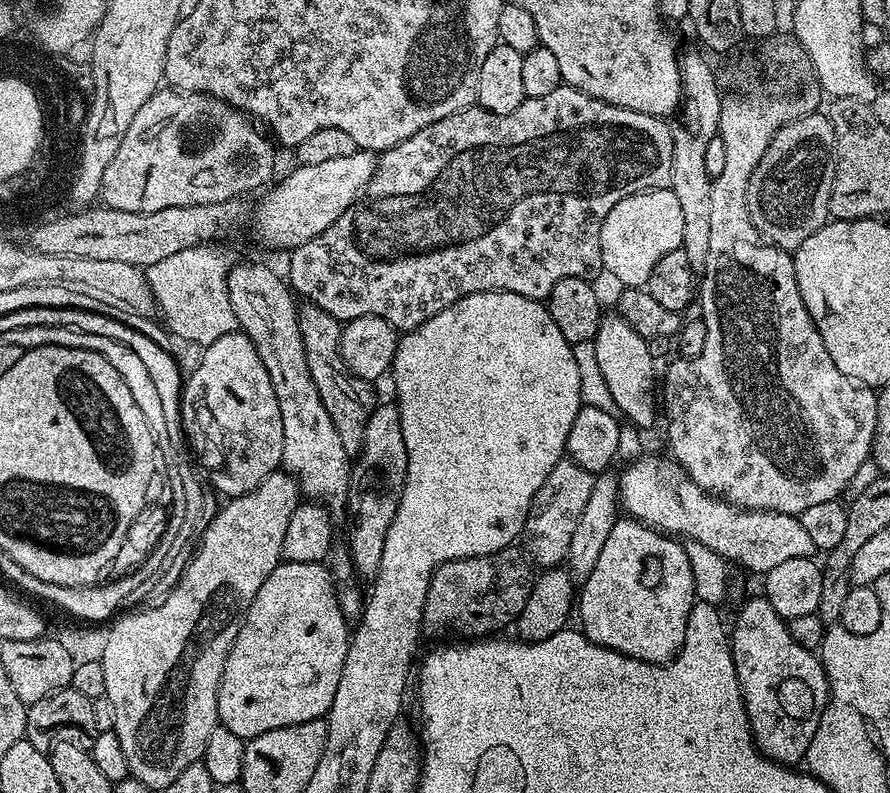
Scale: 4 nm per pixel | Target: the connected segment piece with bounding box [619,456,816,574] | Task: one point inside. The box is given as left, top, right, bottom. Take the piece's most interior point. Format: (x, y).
(658, 493)

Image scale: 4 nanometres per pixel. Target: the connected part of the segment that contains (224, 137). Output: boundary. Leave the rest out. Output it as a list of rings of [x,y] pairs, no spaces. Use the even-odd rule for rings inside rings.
[[[157,90],[143,106],[119,154],[110,158],[110,166],[102,174],[100,198],[103,207],[123,212],[157,212],[170,206],[198,206],[226,202],[224,196],[216,196],[216,168],[236,162],[236,158],[258,158],[260,154],[278,152],[277,145],[267,135],[263,136],[256,127],[257,121],[247,112],[241,112],[233,104],[227,104],[216,96],[201,92],[178,92]]]

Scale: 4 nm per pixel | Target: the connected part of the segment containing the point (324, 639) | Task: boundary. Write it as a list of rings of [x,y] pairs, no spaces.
[[[281,562],[262,582],[262,590],[254,594],[254,602],[250,602],[250,610],[244,613],[244,625],[240,627],[238,638],[232,643],[230,654],[226,658],[226,666],[222,670],[222,682],[218,686],[218,718],[220,723],[238,734],[245,742],[258,734],[266,734],[266,730],[278,730],[282,726],[294,726],[298,722],[310,722],[327,717],[330,706],[334,702],[334,694],[338,691],[338,678],[342,674],[342,662],[346,662],[346,650],[350,639],[350,620],[344,615],[338,595],[338,584],[331,571],[327,572],[324,564],[303,564],[302,562]]]

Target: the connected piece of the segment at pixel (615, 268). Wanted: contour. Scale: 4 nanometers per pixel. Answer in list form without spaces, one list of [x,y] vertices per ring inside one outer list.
[[[671,187],[651,188],[648,192],[630,194],[630,198],[622,198],[618,206],[606,214],[606,222],[602,222],[602,262],[604,272],[612,275],[624,288],[644,288],[647,285],[654,265],[670,254],[670,250],[678,250],[683,242],[683,216],[681,203]]]

